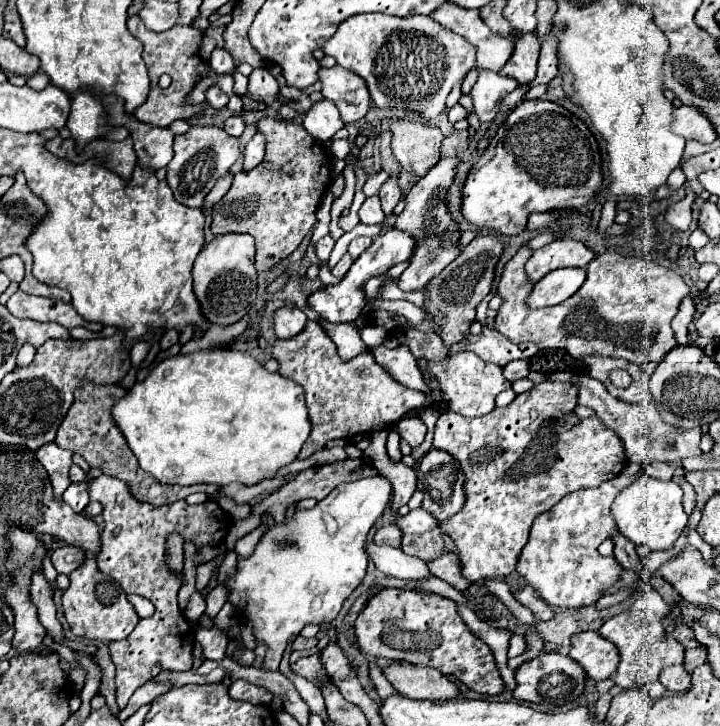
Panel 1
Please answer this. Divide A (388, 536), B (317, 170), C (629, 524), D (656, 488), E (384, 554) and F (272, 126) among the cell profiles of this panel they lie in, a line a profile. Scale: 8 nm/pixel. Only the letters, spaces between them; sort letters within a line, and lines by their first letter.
A
B F
C D
E

